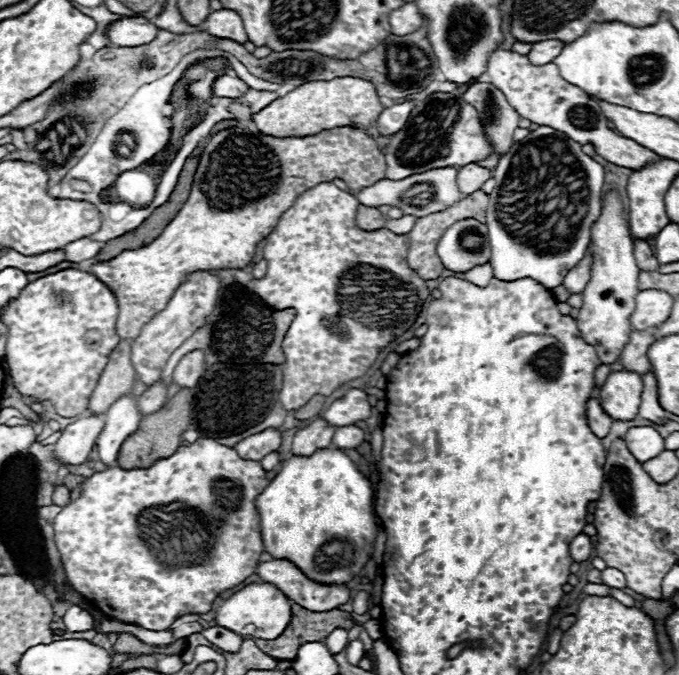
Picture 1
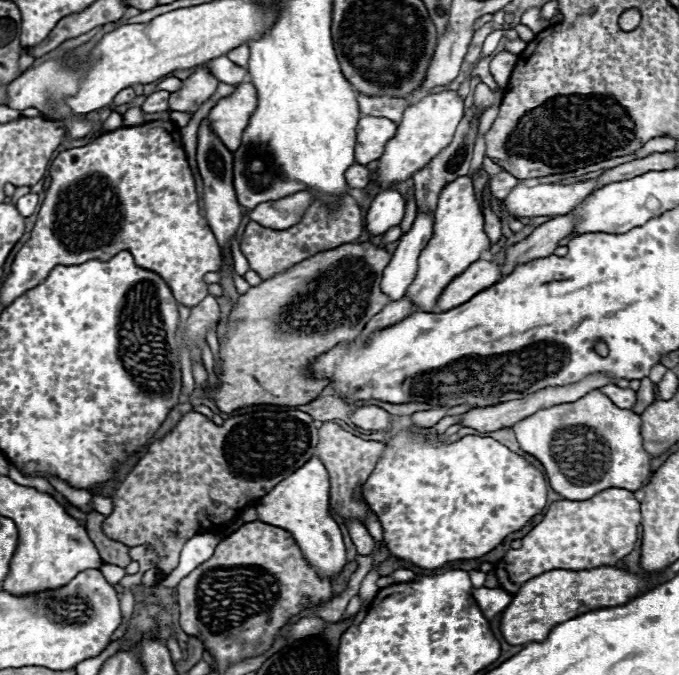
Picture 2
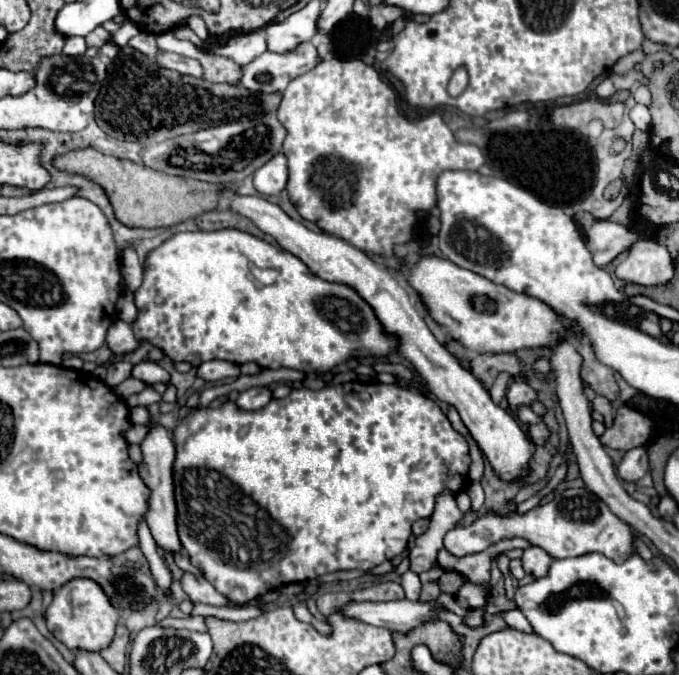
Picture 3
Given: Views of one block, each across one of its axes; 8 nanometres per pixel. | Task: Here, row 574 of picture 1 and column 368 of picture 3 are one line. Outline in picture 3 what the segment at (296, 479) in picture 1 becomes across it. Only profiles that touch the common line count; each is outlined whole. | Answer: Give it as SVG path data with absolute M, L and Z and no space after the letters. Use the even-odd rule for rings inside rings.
M196 230L196 232L176 232L174 236L170 236L168 240L164 240L158 248L150 250L146 260L144 260L144 278L140 288L134 292L134 304L138 308L138 318L132 322L132 330L136 334L138 340L148 340L150 344L162 348L170 360L174 362L190 362L194 368L198 368L200 364L208 362L208 360L228 360L234 364L244 364L244 362L256 362L262 368L294 368L294 370L302 370L302 372L326 372L332 370L334 366L346 362L348 358L354 356L386 356L390 352L396 350L396 338L392 338L390 334L384 332L384 328L380 326L378 318L374 316L372 308L346 284L332 284L326 282L322 278L318 278L314 272L308 270L308 266L296 258L290 252L278 250L272 244L268 244L266 240L260 240L248 232L242 230L214 230L214 232L204 232L204 230Z

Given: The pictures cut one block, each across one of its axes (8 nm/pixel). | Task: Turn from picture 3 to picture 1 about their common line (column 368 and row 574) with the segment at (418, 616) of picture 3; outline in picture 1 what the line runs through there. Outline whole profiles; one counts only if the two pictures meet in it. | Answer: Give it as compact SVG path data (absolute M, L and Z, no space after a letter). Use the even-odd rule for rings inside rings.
M616 568L602 570L602 582L610 588L626 588L626 576Z

